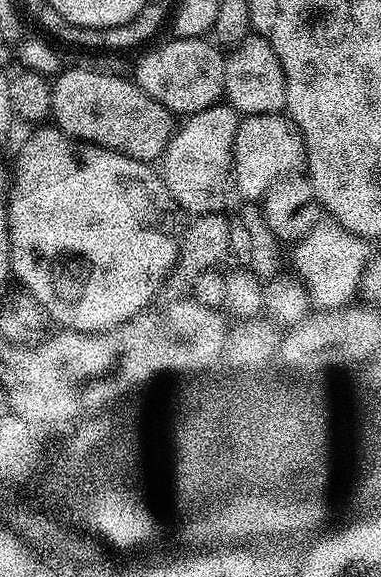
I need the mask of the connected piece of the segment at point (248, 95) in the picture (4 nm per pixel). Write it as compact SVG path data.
M251 36L225 55L224 98L239 115L281 114L286 109L286 77L267 38Z

